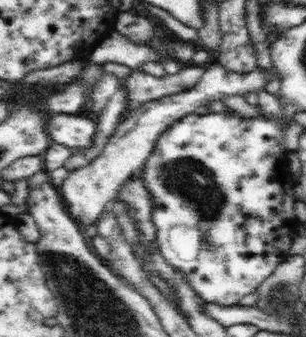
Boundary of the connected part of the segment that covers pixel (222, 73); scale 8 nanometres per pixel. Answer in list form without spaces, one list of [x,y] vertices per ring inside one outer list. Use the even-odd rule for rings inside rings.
[[[210,60],[204,65],[204,73],[193,89],[133,107],[117,124],[114,135],[110,135],[102,153],[86,166],[69,172],[68,177],[61,184],[66,211],[83,228],[96,222],[104,209],[116,201],[121,185],[144,167],[144,161],[152,153],[156,139],[170,125],[194,113],[202,105],[206,106],[209,102],[222,100],[222,97],[228,97],[228,95],[244,97],[249,92],[260,93],[274,77],[274,74],[264,72],[264,69],[259,67],[250,73],[234,73]]]

